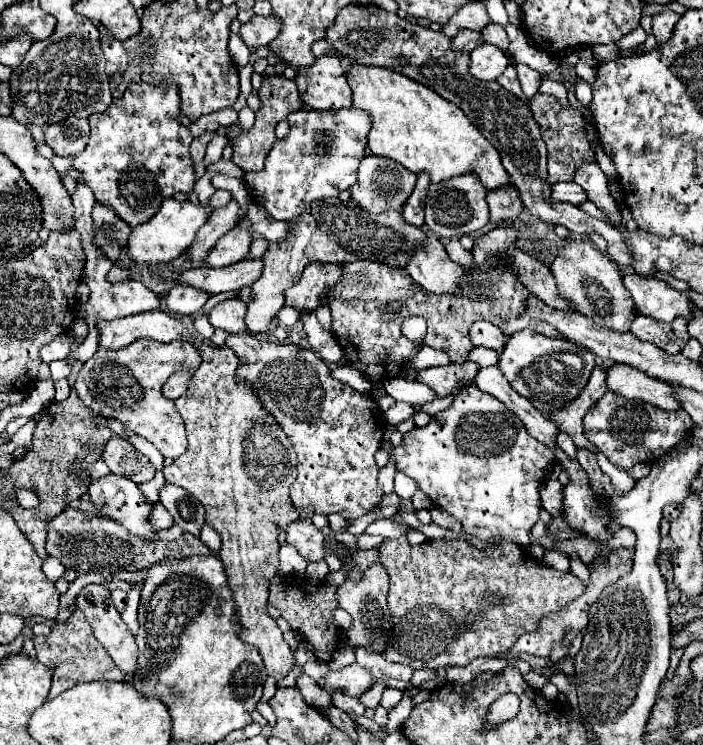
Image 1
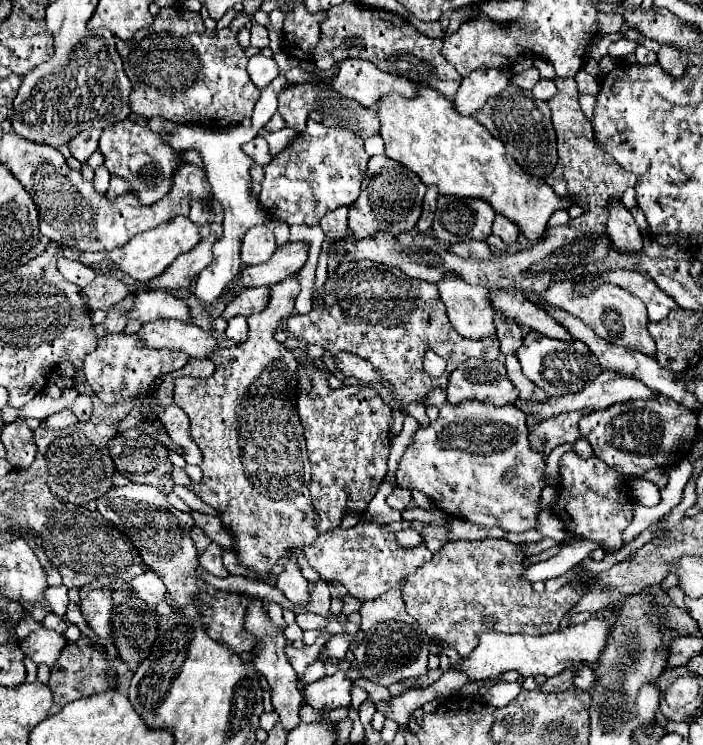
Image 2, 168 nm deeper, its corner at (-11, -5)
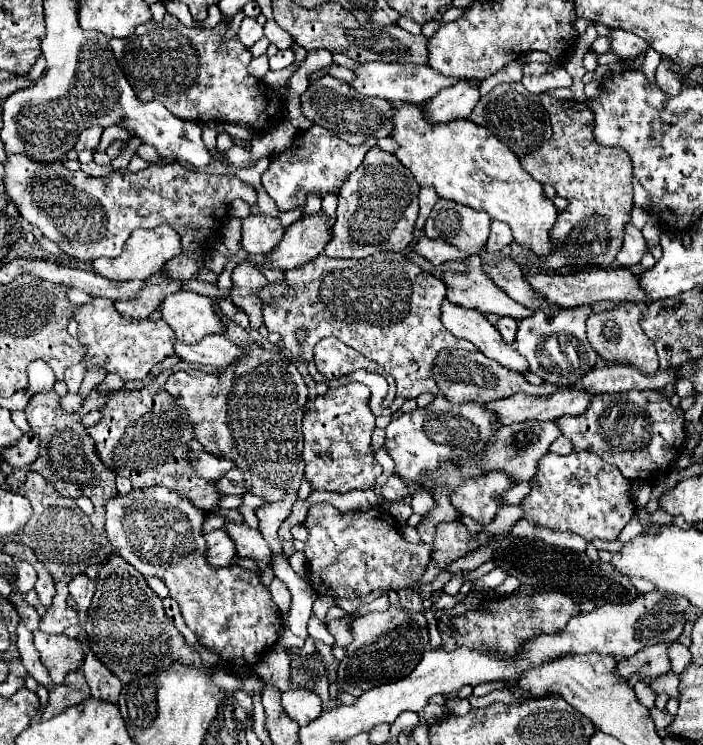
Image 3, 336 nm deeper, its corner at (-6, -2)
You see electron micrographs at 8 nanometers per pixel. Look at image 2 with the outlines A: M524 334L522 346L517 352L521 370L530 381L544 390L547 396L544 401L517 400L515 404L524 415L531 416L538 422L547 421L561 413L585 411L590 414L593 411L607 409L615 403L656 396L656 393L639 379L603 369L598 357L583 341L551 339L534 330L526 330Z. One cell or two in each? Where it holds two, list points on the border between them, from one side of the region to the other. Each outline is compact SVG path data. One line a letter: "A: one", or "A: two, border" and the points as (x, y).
A: two, border (602, 368), (580, 390), (547, 396)

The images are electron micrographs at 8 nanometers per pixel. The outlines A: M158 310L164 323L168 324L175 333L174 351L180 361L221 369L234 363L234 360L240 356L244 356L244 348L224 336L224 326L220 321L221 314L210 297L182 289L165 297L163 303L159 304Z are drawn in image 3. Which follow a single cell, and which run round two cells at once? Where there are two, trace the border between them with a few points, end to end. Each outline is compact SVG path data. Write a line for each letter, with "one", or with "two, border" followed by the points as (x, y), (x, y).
A: two, border (223, 333), (208, 333), (194, 343), (176, 339)

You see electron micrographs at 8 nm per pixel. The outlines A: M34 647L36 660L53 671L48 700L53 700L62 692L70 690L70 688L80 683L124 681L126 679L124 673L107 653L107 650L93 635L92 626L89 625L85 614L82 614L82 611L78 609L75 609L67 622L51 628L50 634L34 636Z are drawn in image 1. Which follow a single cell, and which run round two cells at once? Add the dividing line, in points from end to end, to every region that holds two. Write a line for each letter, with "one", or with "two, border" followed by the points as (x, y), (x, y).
A: one

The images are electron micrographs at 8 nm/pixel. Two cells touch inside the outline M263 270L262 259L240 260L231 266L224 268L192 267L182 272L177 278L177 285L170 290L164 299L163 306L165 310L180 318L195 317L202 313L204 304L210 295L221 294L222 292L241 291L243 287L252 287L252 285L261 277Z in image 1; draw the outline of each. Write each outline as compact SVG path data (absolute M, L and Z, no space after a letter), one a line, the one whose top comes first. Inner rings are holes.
M262 259L240 260L224 268L209 268L203 265L182 272L177 278L177 284L190 286L209 295L222 292L238 293L243 287L252 287L261 277L262 270Z
M177 284L165 297L163 306L172 315L193 318L202 313L203 306L209 297L209 294L201 290Z

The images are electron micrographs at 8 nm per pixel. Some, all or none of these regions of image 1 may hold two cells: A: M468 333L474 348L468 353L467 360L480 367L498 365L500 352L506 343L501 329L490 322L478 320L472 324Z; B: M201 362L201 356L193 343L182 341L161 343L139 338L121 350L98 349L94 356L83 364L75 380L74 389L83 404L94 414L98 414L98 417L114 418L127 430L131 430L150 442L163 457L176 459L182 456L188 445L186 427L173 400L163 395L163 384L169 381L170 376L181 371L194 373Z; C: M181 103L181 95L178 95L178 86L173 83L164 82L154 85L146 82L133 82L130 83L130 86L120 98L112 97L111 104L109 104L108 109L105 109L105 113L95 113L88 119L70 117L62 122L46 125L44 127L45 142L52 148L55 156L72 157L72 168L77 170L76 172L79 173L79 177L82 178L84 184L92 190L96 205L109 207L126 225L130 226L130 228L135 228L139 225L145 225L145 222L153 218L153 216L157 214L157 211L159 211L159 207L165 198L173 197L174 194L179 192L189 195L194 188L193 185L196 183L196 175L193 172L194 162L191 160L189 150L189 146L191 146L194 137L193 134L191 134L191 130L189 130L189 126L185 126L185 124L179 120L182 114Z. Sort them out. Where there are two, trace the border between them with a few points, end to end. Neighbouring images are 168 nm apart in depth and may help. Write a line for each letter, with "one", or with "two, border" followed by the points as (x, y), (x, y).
A: two, border (474, 346), (489, 347), (499, 353)
B: one
C: two, border (88, 119), (89, 134), (86, 144), (72, 157)

